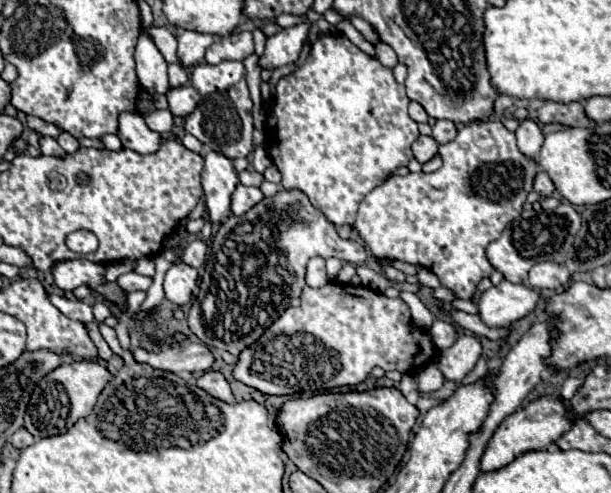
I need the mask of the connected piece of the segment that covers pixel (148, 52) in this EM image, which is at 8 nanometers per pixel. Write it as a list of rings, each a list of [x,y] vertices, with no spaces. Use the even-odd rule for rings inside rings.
[[[141,29],[137,45],[135,45],[135,65],[137,65],[137,77],[141,81],[141,87],[155,95],[155,93],[167,93],[169,81],[167,81],[167,61],[163,59],[161,51],[155,47],[153,39]]]

